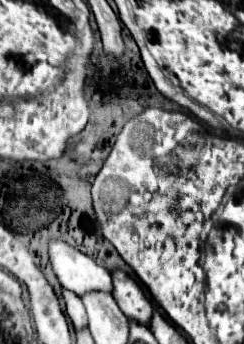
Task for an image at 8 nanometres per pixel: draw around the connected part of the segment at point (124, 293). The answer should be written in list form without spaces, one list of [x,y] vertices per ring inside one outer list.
[[[111,269],[113,277],[113,297],[119,305],[119,309],[135,321],[149,323],[149,317],[153,315],[153,303],[147,299],[141,285],[123,269]]]

